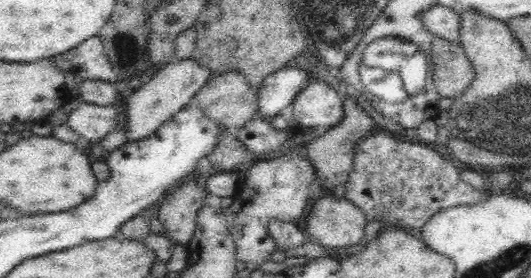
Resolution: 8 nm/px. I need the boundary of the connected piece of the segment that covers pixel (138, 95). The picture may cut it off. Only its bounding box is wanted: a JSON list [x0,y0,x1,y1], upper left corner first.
[124,58,210,142]

